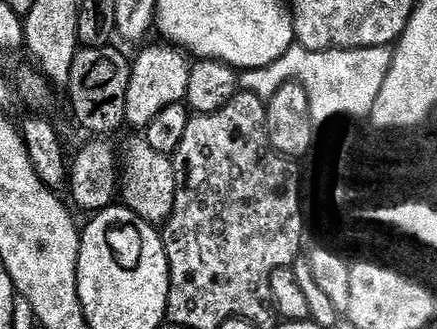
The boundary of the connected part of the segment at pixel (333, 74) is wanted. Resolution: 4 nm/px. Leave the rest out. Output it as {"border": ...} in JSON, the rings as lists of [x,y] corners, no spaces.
{"border":[[[295,44],[290,47],[276,62],[267,67],[245,69],[239,75],[239,87],[243,91],[256,93],[258,96],[268,98],[280,88],[289,83],[298,83],[304,86],[308,100],[312,100],[314,118],[326,120],[336,112],[364,112],[370,108],[378,86],[384,82],[387,72],[391,68],[391,58],[384,50],[370,50],[370,52],[354,52],[351,48],[330,48],[328,51],[310,51],[302,45]]]}

